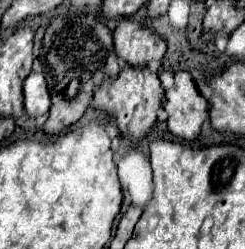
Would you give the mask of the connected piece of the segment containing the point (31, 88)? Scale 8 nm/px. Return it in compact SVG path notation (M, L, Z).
M30 73L24 81L24 107L30 117L46 115L50 109L50 93L46 79L40 73Z

